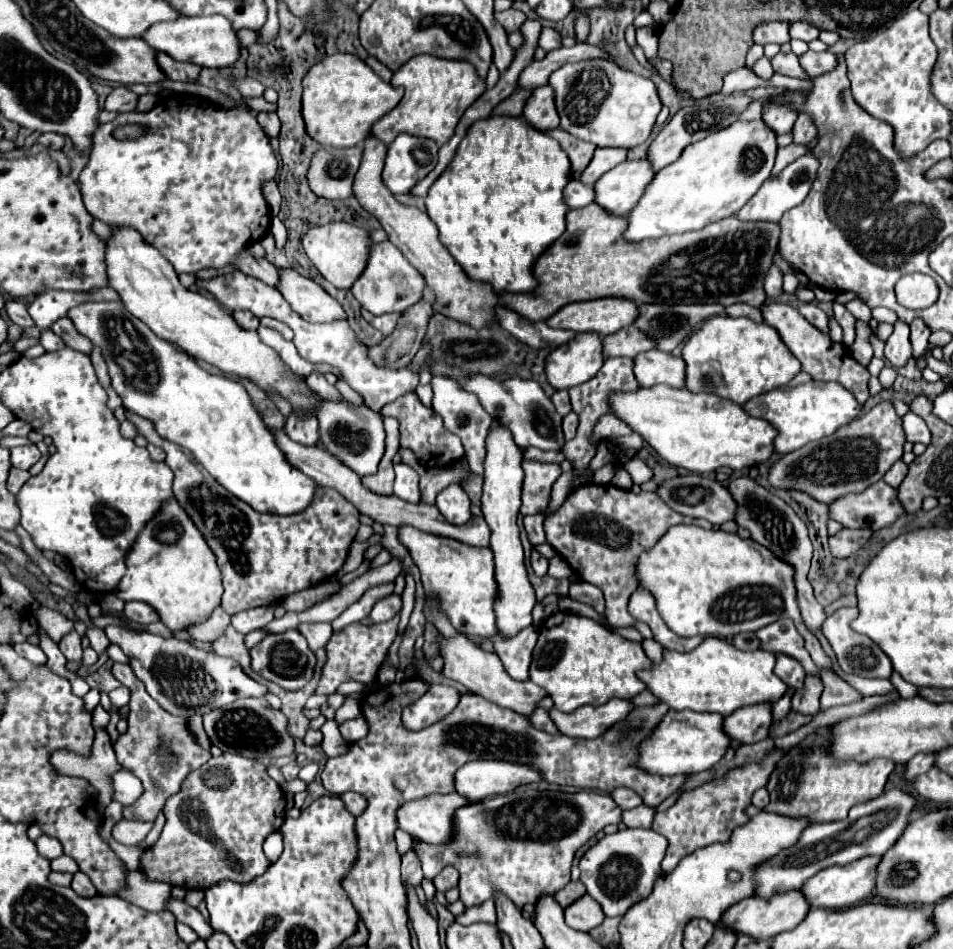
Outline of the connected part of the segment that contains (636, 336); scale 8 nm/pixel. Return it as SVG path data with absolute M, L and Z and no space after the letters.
M629 326L623 328L607 338L603 338L603 352L607 358L611 356L627 356L627 358L635 358L639 352L651 350L657 344L653 342L653 338L649 338L645 332Z

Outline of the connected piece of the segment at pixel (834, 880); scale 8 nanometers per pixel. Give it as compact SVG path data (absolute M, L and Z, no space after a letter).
M865 856L859 858L851 864L845 866L829 866L821 872L817 872L813 878L809 878L809 882L805 882L805 886L801 888L805 892L805 896L809 898L813 908L827 908L827 910L841 910L841 908L849 908L853 904L865 902L867 898L871 898L875 894L875 874L877 874L877 866L881 862L881 856Z

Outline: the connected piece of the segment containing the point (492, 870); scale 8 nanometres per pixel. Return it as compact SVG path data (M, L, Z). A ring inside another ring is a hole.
M515 790L505 796L493 796L485 798L483 802L471 802L457 810L457 838L453 838L453 846L429 846L427 842L419 842L415 848L423 874L427 878L433 878L443 870L443 866L451 864L459 870L459 890L461 890L461 902L465 908L479 906L485 900L493 898L493 890L501 890L507 894L517 908L523 904L535 904L535 888L537 892L555 894L571 880L571 864L575 858L575 852L587 844L599 830L603 830L607 824L619 824L621 822L621 808L613 802L609 794L597 794L597 792L585 792L579 790L575 794L565 792L541 792L541 790ZM473 854L479 854L473 858Z

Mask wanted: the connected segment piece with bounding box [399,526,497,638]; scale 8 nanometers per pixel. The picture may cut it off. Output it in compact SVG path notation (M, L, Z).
M401 526L399 528L399 542L409 550L415 566L421 570L421 582L425 586L427 596L439 596L441 598L439 606L449 616L449 620L457 632L471 634L471 636L483 636L483 638L491 638L497 634L495 614L493 614L493 594L497 590L497 584L493 580L493 552L489 548L469 546L469 544L457 542L453 538L425 534L413 526Z

